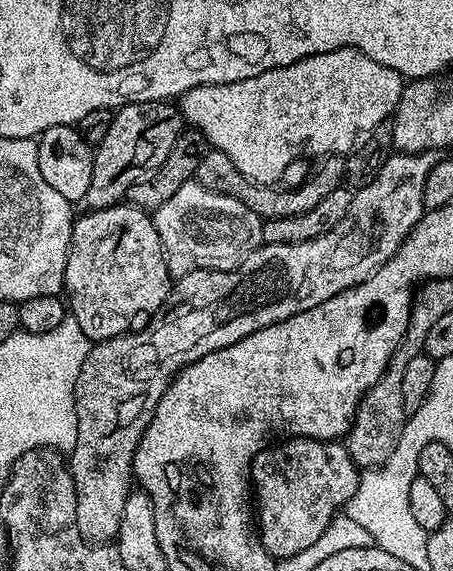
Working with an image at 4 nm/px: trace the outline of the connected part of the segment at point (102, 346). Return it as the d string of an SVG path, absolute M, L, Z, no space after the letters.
M419 151L417 155L389 154L374 181L353 194L346 217L330 233L286 245L264 243L233 271L195 271L179 276L173 282L164 306L146 325L127 335L101 339L89 350L80 370L80 380L76 382L78 441L70 452L70 470L76 490L76 524L87 543L108 545L115 540L126 497L134 489L134 453L142 441L142 433L146 433L154 417L158 401L162 401L162 393L166 393L173 379L194 361L218 349L226 349L242 341L242 337L258 333L258 329L266 329L306 309L314 309L314 305L322 305L322 301L330 301L330 297L377 274L423 217L426 208L422 189L426 189L426 177L430 177L437 158L435 151Z

